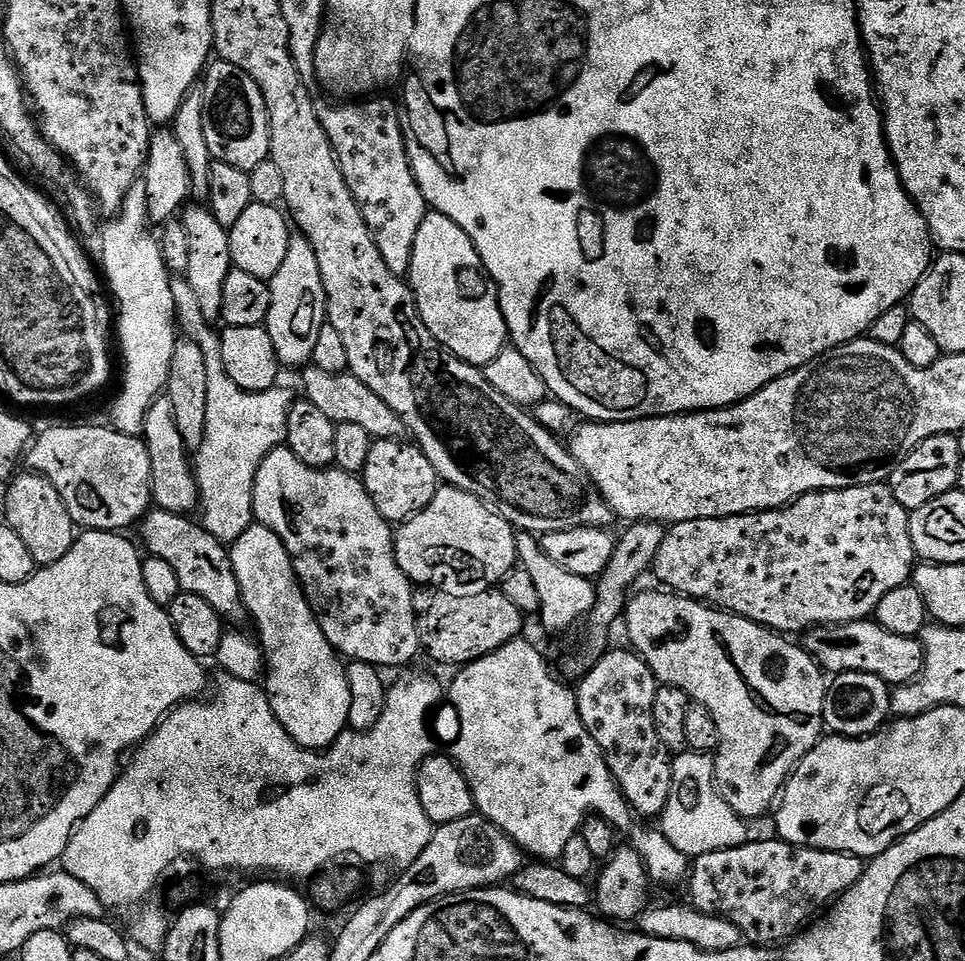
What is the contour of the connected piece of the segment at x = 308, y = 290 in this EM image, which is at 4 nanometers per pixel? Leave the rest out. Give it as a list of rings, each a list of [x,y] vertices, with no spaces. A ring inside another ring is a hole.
[[[303,234],[289,235],[286,258],[282,262],[278,274],[272,276],[270,287],[272,289],[272,305],[266,327],[274,342],[274,350],[285,369],[296,367],[299,369],[311,361],[314,346],[318,346],[318,334],[322,334],[322,326],[325,324],[328,314],[328,299],[322,286],[322,270],[318,266],[318,254],[314,252],[314,246]]]

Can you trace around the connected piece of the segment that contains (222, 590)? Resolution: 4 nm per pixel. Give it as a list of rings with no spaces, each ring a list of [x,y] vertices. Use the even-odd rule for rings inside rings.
[[[156,508],[139,521],[139,528],[147,555],[170,562],[174,574],[178,574],[178,582],[183,591],[206,598],[206,602],[210,602],[210,606],[214,606],[214,610],[221,614],[241,610],[240,586],[234,574],[229,549],[218,538],[214,538],[214,534],[205,530],[203,523],[196,521],[195,524],[187,515]]]

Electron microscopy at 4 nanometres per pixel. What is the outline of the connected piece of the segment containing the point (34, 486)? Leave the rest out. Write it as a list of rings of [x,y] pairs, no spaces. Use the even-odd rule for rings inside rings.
[[[39,474],[17,475],[7,485],[8,516],[6,522],[26,542],[30,554],[34,554],[34,562],[40,568],[48,568],[54,563],[62,562],[76,544],[78,525],[72,519],[66,502],[62,502],[62,494],[45,476]]]

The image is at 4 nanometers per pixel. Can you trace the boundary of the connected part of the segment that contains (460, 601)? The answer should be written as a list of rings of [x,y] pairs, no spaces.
[[[424,586],[415,593],[413,598],[414,610],[416,611],[417,630],[420,635],[420,647],[427,651],[440,664],[456,664],[463,666],[473,664],[478,658],[506,646],[512,640],[521,635],[524,628],[525,613],[510,602],[510,598],[504,596],[500,590],[482,590],[473,596],[451,596],[431,586]]]

